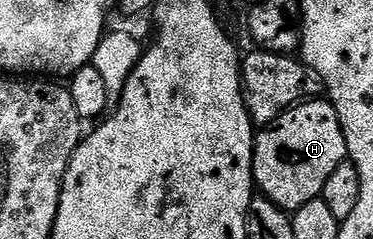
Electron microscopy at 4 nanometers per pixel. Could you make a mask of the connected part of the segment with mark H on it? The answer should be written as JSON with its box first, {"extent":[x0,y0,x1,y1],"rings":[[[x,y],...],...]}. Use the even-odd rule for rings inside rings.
{"extent":[253,100,348,212],"rings":[[[302,100],[256,135],[253,144],[253,181],[256,189],[264,197],[271,199],[280,210],[292,212],[303,204],[319,198],[323,192],[323,184],[327,184],[331,172],[335,172],[335,168],[339,168],[339,164],[343,164],[348,156],[347,140],[343,136],[343,128],[339,124],[339,116],[332,102]]]}

